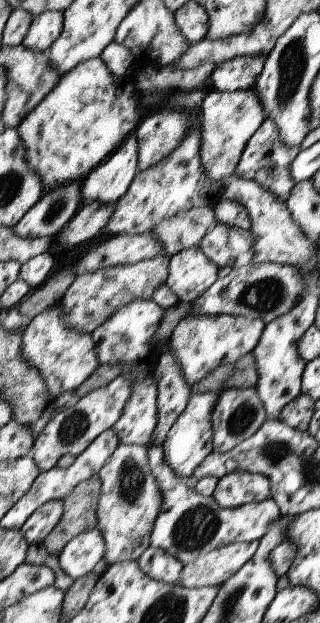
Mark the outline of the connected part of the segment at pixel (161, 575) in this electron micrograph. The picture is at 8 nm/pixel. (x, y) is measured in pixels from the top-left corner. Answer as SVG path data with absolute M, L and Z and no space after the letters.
M153 547L144 550L142 557L137 562L145 574L153 580L166 582L166 584L180 582L183 565L164 550Z

